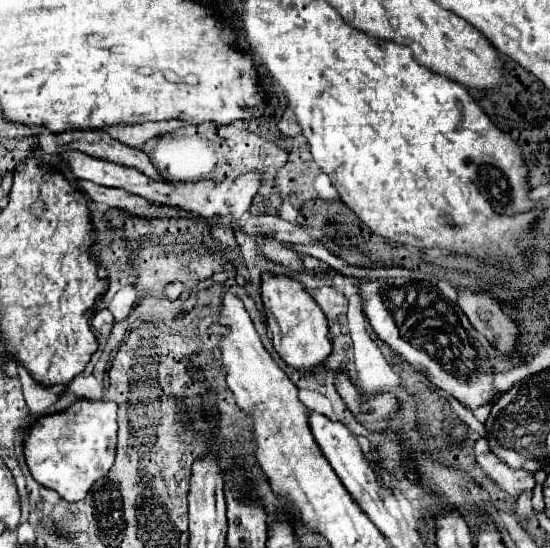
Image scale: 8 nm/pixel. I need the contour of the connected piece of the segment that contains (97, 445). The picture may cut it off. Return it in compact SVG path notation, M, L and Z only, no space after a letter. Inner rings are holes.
M77 400L61 414L39 418L25 438L25 462L31 476L45 488L55 490L67 502L79 502L91 486L105 478L115 460L117 446L117 404ZM53 428L59 428L53 434Z

